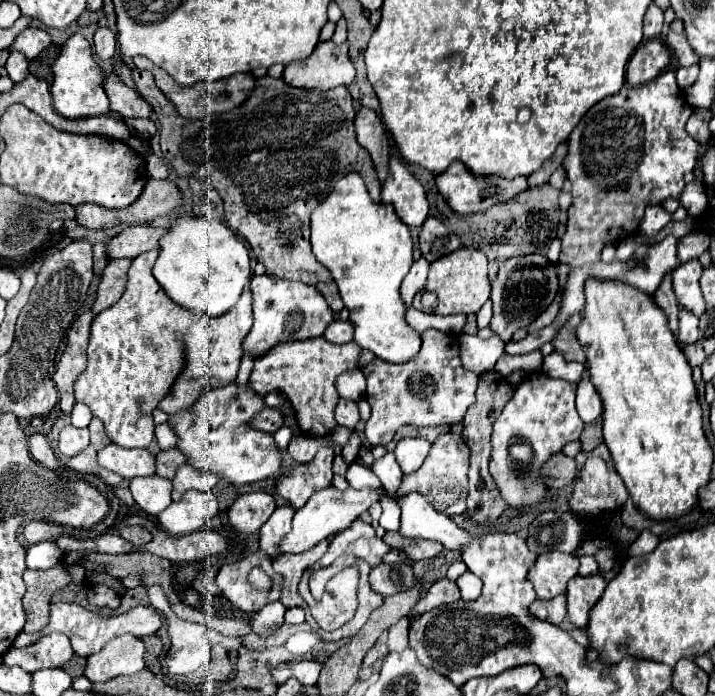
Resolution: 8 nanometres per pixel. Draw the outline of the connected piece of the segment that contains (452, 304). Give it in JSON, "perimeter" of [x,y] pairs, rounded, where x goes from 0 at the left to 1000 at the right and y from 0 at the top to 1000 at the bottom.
{"perimeter":[[[642,356],[634,365],[614,371],[600,382],[594,420],[611,422],[611,440],[603,443],[606,451],[667,448],[684,431],[684,422],[687,422],[687,408],[681,399],[681,368],[664,356]]]}

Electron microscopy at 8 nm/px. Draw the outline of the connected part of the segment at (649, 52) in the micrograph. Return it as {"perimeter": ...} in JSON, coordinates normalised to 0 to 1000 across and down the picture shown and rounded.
{"perimeter":[[[913,55],[891,69],[880,95],[877,95],[877,118],[883,124],[902,121],[913,115],[919,106],[938,95],[936,72],[927,66],[922,55]]]}

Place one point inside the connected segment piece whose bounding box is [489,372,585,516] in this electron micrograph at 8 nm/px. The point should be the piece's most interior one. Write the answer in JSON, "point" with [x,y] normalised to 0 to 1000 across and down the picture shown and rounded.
{"point":[754,603]}

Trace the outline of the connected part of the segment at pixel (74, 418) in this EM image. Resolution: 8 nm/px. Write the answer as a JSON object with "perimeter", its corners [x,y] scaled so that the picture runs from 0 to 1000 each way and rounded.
{"perimeter":[[[108,578],[105,586],[102,586],[102,592],[99,592],[99,609],[105,615],[119,615],[124,609],[124,603],[127,603],[127,592],[122,589],[119,580]]]}

